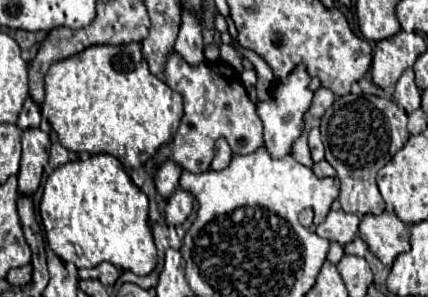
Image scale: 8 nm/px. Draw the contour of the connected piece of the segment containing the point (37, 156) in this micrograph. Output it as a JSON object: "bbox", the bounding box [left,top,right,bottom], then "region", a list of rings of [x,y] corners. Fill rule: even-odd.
{"bbox":[18,128,50,194],"region":[[[26,128],[22,132],[22,162],[18,172],[18,192],[32,194],[40,186],[42,170],[48,162],[50,136],[40,128]]]}

